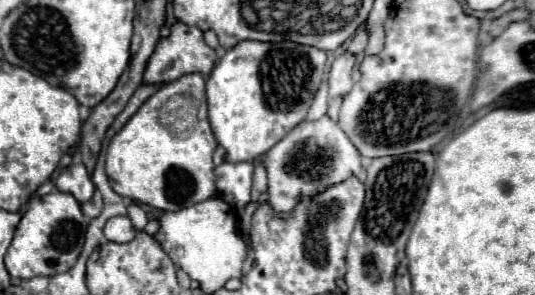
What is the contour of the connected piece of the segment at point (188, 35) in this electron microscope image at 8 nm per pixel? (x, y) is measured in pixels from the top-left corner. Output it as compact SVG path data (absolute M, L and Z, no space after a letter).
M175 22L171 26L171 34L167 38L159 38L155 52L151 54L145 72L143 84L169 84L181 78L183 74L203 74L207 76L217 62L215 50L205 44L203 32L199 28L191 28L183 22Z

